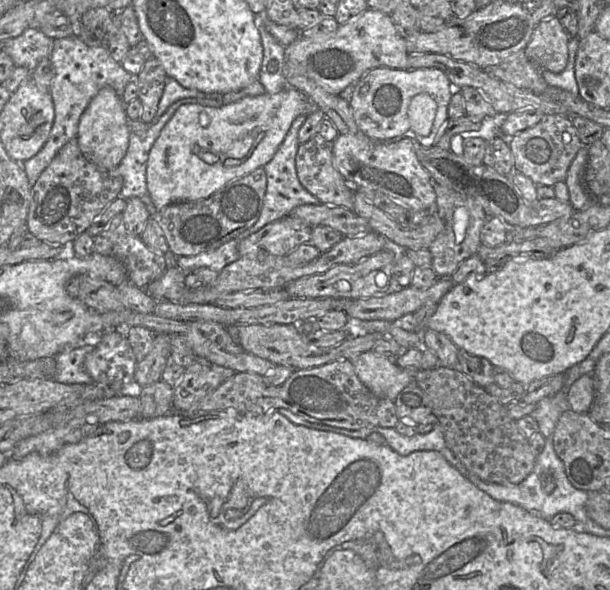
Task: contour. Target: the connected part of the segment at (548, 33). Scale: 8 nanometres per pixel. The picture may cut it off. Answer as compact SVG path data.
M547 17L536 25L525 55L540 70L558 74L567 64L569 39L558 19Z

